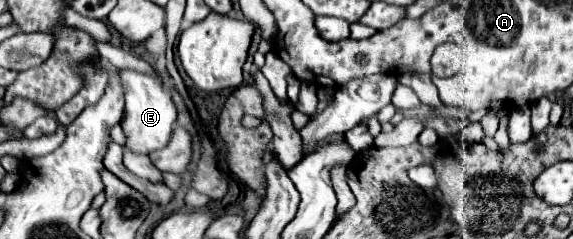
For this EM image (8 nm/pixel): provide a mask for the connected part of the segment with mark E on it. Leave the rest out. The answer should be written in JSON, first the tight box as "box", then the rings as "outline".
{"box":[121,71,177,155],"outline":[[[121,71],[121,79],[125,89],[125,117],[121,121],[121,127],[125,131],[125,147],[145,155],[163,149],[171,139],[173,123],[177,119],[177,109],[171,95],[151,75],[143,75],[137,71]]]}

